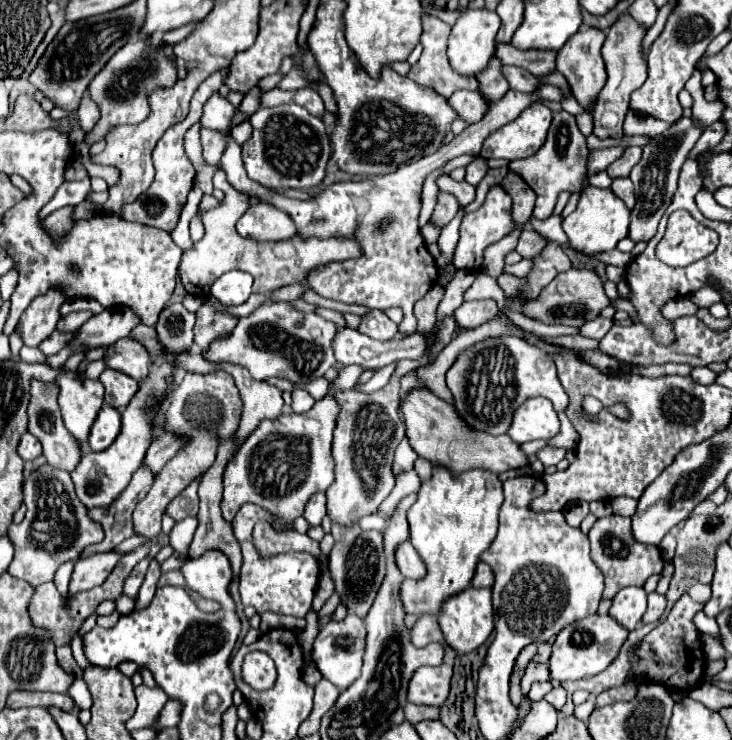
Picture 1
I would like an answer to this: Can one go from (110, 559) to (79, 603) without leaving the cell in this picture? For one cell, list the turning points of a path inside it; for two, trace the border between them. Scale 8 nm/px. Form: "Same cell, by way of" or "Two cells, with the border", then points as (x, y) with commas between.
Two cells, with the border (68, 594), (73, 595), (73, 593), (85, 592), (103, 584), (123, 555)

